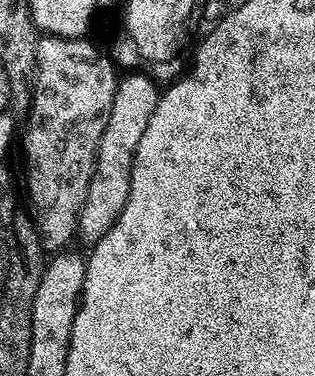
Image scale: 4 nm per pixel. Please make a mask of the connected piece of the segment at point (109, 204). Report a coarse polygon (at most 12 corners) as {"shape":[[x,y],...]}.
{"shape":[[150,76],[117,82],[80,210],[95,245],[130,197],[138,141],[162,94]]}

